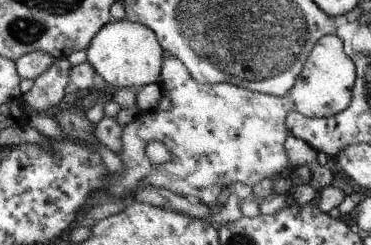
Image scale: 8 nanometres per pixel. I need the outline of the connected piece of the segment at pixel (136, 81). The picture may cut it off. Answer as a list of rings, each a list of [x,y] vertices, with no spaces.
[[[127,19],[111,20],[93,36],[89,48],[86,50],[87,62],[97,72],[105,84],[117,88],[134,88],[157,83],[160,80],[162,62],[165,52],[159,44],[159,40],[151,30],[144,24]]]

